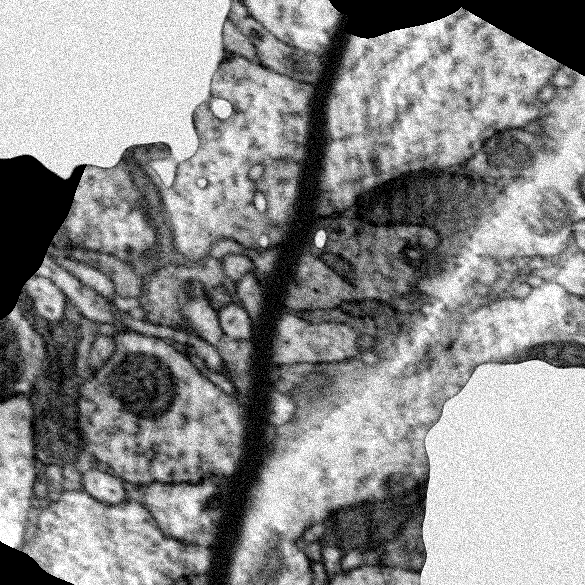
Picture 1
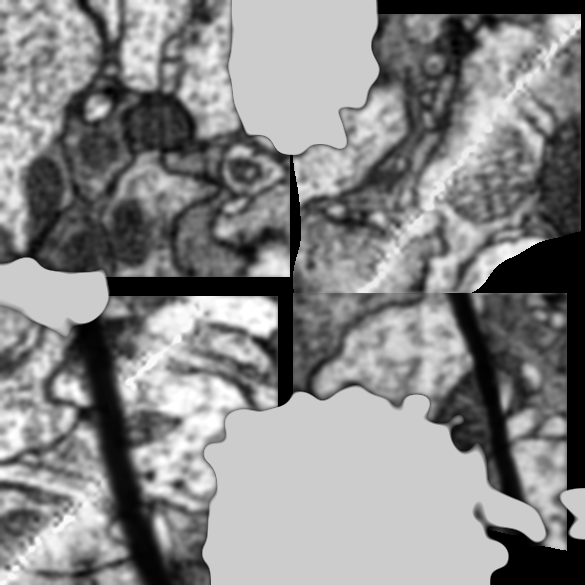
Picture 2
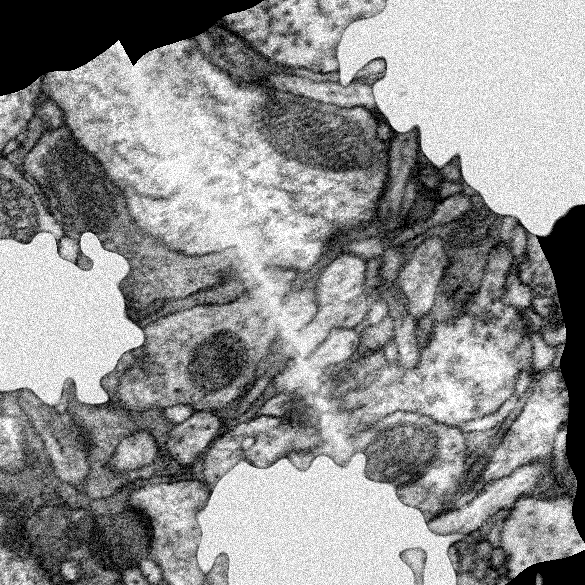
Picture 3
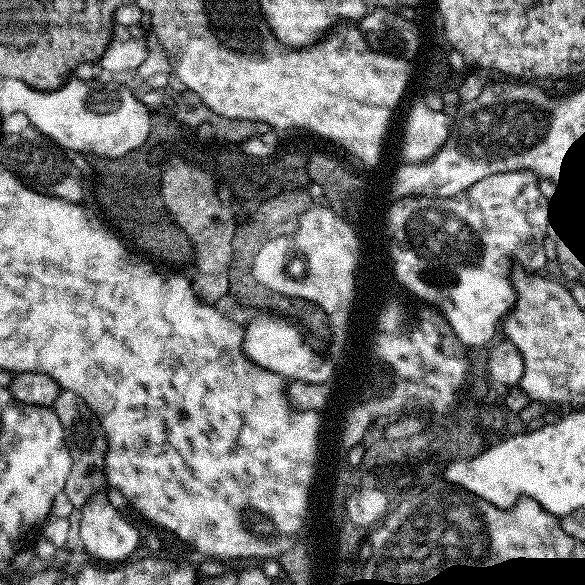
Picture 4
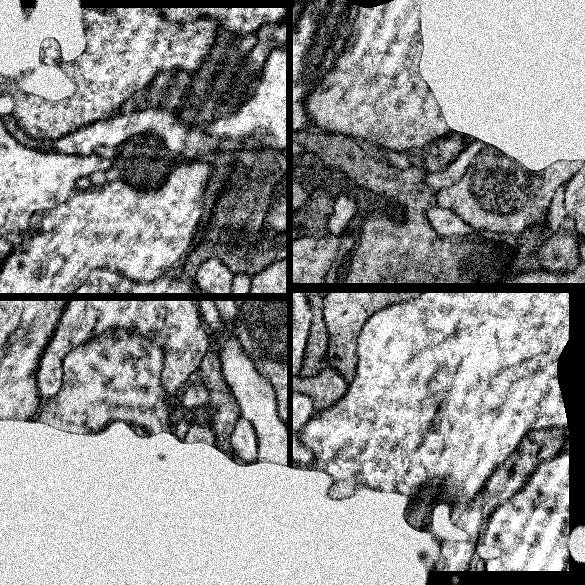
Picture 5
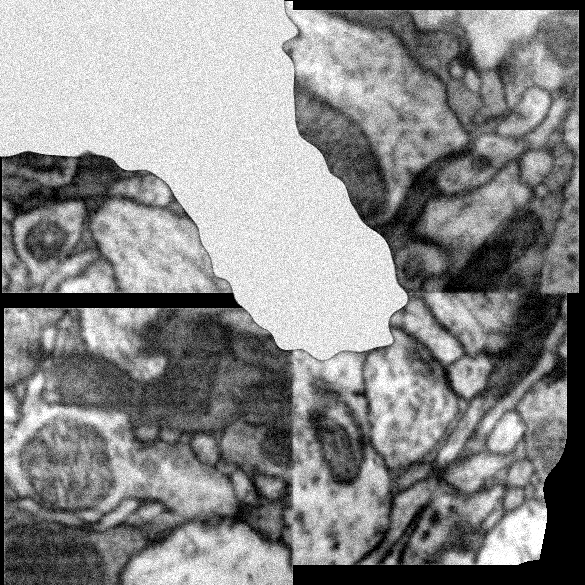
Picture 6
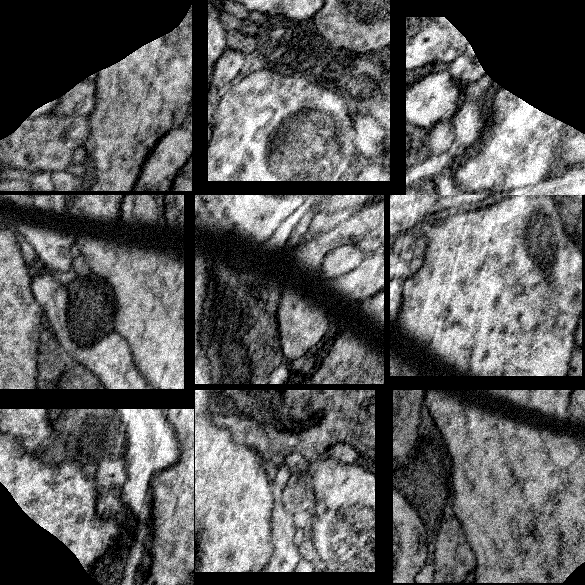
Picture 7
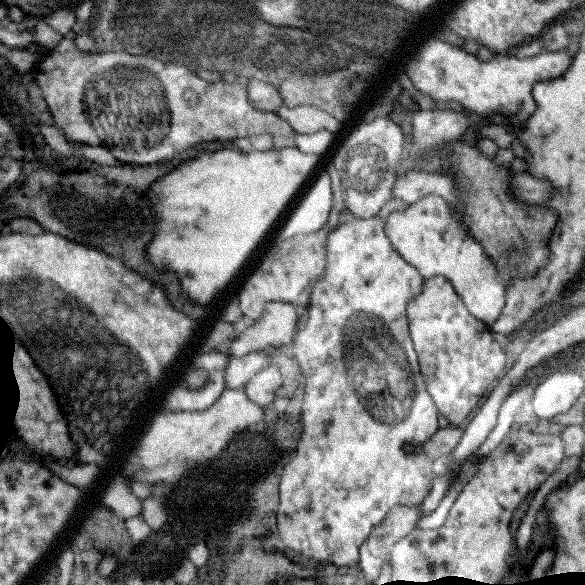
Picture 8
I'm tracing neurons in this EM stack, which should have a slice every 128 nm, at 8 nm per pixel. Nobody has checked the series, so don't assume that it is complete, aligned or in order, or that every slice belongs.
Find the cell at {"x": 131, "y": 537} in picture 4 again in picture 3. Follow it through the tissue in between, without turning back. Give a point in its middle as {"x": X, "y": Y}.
{"x": 348, "y": 94}

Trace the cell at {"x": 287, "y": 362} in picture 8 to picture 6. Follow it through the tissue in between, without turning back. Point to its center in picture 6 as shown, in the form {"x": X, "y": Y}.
{"x": 564, "y": 162}

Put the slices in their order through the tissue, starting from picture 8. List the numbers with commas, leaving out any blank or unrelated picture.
8, 6, 2, 3, 5, 7, 1, 4

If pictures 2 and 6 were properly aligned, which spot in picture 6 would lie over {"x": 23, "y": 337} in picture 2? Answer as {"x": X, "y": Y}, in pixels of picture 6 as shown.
{"x": 447, "y": 305}

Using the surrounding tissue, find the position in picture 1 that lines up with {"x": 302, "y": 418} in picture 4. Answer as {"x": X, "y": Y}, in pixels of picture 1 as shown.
{"x": 211, "y": 240}

